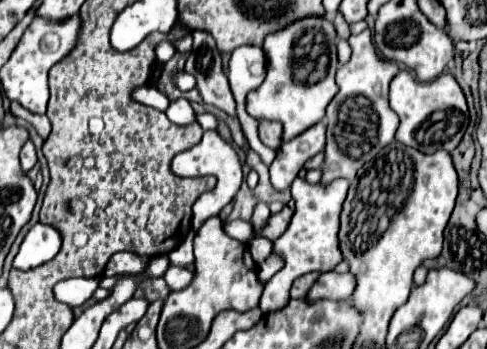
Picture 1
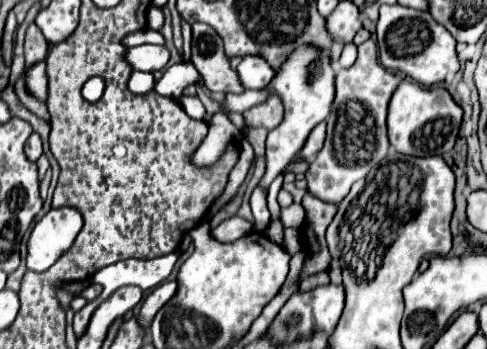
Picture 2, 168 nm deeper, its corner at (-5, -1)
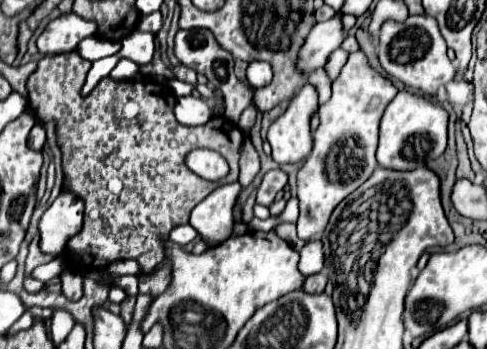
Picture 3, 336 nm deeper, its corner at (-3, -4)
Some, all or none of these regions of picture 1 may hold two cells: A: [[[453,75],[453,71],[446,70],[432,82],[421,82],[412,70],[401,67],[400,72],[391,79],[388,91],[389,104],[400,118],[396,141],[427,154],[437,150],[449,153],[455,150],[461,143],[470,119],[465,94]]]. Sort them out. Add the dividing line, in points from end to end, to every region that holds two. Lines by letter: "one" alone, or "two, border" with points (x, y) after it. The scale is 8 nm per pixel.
A: one

